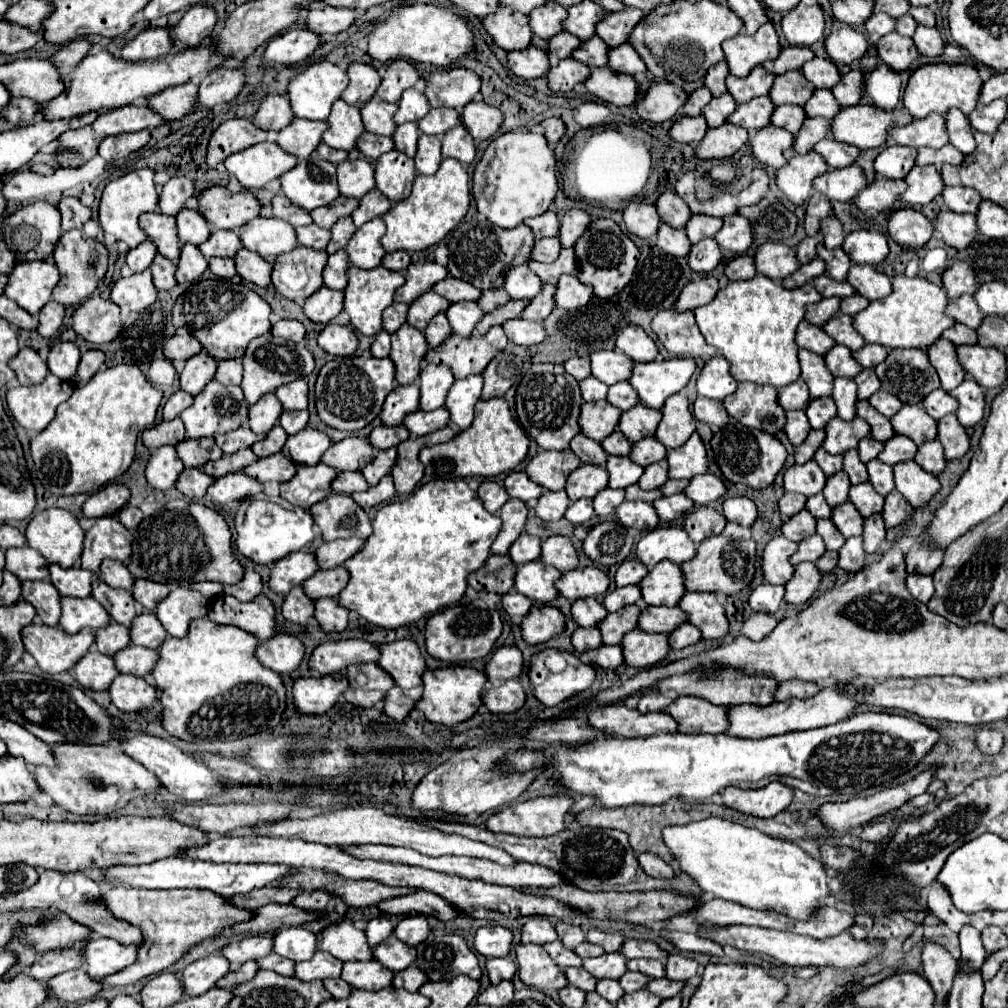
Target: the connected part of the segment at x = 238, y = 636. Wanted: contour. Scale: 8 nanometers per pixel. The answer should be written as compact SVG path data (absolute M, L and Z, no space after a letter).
M207 618L193 620L185 638L167 636L159 648L159 660L151 670L155 688L159 690L159 702L163 706L161 726L175 738L185 742L195 740L241 740L257 732L273 730L285 710L285 686L277 672L265 668L255 658L259 640L237 626L221 626Z

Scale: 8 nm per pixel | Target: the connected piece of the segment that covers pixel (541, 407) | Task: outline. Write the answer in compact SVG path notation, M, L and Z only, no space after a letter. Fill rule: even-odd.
M531 364L515 392L515 412L523 430L541 450L567 450L573 436L579 434L579 408L583 404L579 382L569 376L561 364Z

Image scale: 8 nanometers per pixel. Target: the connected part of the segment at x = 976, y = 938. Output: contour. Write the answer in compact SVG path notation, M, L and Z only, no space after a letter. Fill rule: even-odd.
M964 926L958 934L960 942L960 965L963 972L979 972L985 962L985 950L981 933L976 928Z

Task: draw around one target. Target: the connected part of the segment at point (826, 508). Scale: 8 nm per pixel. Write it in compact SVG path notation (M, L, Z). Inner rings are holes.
M813 494L807 498L807 506L805 506L815 518L829 518L831 514L831 506L823 500L821 494Z

